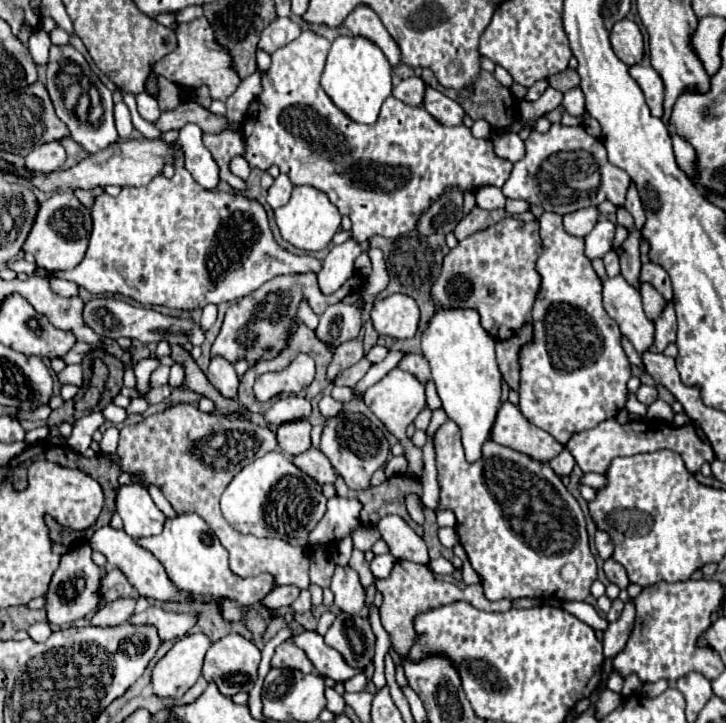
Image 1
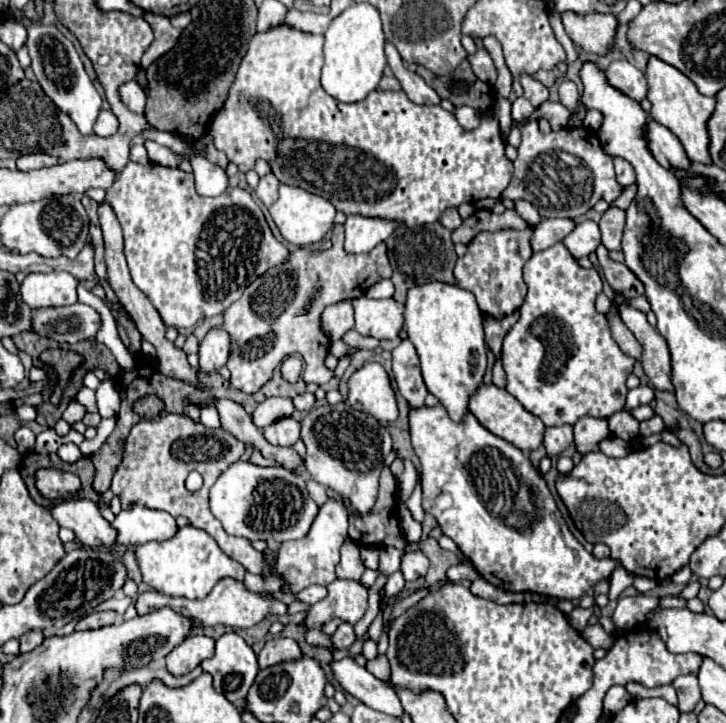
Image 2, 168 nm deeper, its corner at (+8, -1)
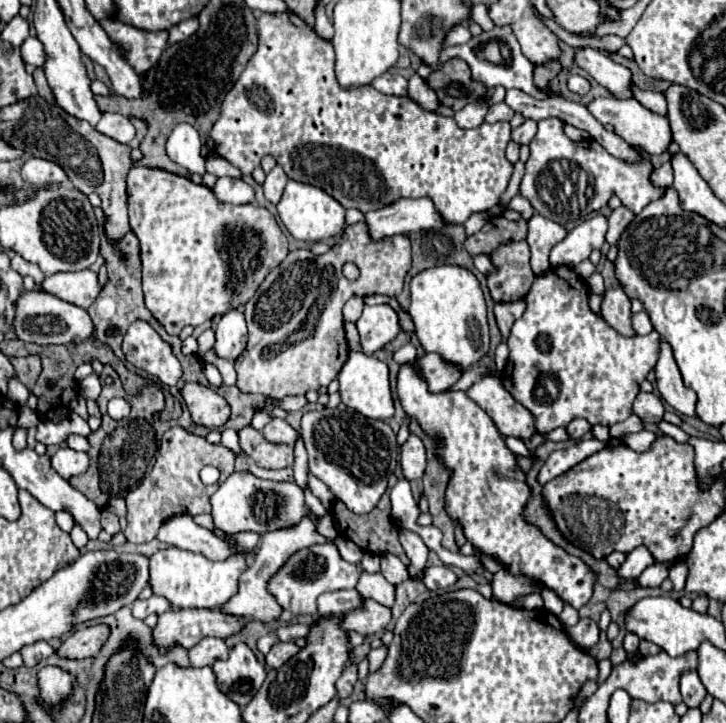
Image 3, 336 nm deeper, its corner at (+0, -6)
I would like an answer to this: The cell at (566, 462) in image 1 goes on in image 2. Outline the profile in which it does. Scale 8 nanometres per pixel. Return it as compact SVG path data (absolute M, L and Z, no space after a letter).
M571 424L551 426L545 430L543 446L549 456L559 456L571 442L573 442L573 426Z

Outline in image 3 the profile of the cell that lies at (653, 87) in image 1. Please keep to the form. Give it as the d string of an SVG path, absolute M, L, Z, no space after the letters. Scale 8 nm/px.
M585 47L577 51L577 65L585 69L599 85L603 85L613 97L617 99L631 99L633 97L633 73L601 51Z

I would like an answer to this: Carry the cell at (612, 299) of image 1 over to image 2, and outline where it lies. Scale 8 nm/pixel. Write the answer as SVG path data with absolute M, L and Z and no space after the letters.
M617 294L613 302L617 302L617 308L621 310L621 318L625 326L635 334L635 338L643 346L641 364L643 364L645 374L651 380L651 386L657 390L675 392L673 382L671 382L671 358L669 358L669 348L667 348L665 338L647 322L643 312L631 306L625 306L623 300L625 298Z

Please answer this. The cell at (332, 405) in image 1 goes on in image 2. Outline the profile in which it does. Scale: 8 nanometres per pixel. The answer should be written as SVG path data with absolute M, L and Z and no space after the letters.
M307 392L293 398L295 410L301 410L301 412L309 412L313 408L313 404L315 404L315 396L313 394L307 394Z

